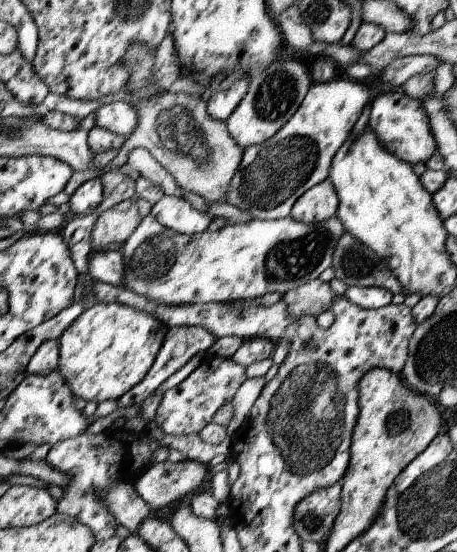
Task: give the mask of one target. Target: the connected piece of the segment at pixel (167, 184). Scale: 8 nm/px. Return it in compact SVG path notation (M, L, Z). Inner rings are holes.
M146 148L130 150L126 164L130 170L140 173L140 177L158 184L165 195L184 197L181 188L177 186L172 174L169 174L153 157Z

